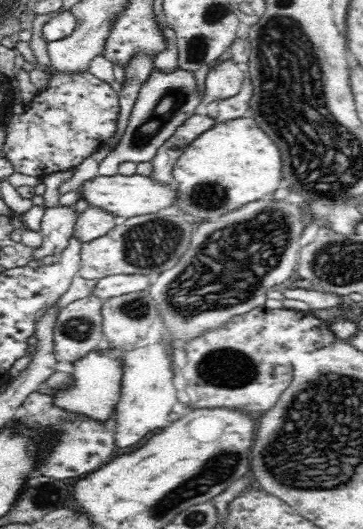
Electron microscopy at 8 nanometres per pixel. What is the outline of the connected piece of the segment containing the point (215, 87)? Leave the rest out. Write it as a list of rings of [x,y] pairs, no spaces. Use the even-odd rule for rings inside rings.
[[[230,60],[223,62],[223,64],[215,67],[211,70],[205,78],[205,94],[209,100],[227,100],[227,98],[233,98],[237,96],[241,90],[241,84],[243,84],[243,76],[247,75],[246,67],[237,65]]]

